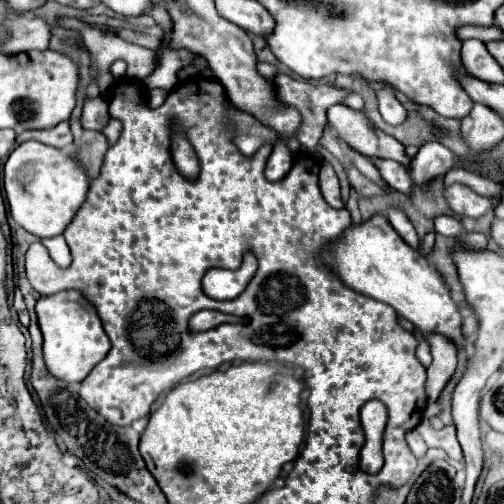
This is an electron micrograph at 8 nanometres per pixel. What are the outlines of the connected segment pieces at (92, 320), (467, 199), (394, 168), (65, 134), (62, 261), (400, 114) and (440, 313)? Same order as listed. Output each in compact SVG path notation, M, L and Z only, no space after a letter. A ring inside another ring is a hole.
M62 291L40 297L36 303L38 325L44 335L44 361L48 371L68 383L80 383L108 355L110 339L102 329L102 321L92 305L78 291Z
M452 185L444 191L444 197L448 201L448 207L456 213L456 215L468 215L468 217L482 217L488 211L492 211L492 201L488 197L482 197L478 193L474 193L470 187L466 185Z
M372 159L376 169L380 171L380 177L384 179L384 183L388 187L392 187L394 191L410 197L412 195L412 189L414 189L414 183L412 183L412 177L408 175L408 169L404 165L398 165L398 161L392 161L392 159Z
M64 121L52 129L40 129L40 131L24 131L16 137L16 143L24 143L28 139L36 139L44 145L50 145L50 147L58 147L58 149L64 149L64 147L70 147L72 145L72 133L70 133L70 125Z
M56 235L56 237L52 237L52 239L42 239L42 243L44 243L46 249L50 251L50 257L54 259L56 265L60 265L60 267L68 267L68 263L72 261L72 257L70 257L68 243L64 241L62 235Z
M384 87L378 91L378 103L380 103L380 113L386 123L400 125L406 119L406 109L398 101L396 91L392 87Z
M376 213L366 223L350 227L344 237L332 245L332 251L328 249L322 253L322 259L348 287L352 285L354 291L392 305L396 313L412 321L422 335L438 333L456 347L464 347L460 309L452 299L442 273L432 269L424 255L394 231L386 215Z

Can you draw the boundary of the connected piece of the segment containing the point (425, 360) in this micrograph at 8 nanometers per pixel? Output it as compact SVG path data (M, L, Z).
M422 337L422 341L420 341L420 345L418 345L418 349L416 349L416 357L418 357L418 361L424 365L424 367L428 367L430 363L432 363L432 355L430 355L430 343Z

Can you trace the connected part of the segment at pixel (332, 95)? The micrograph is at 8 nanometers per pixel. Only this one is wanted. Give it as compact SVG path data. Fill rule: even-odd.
M276 75L274 85L276 85L276 91L278 91L278 99L284 101L286 105L290 105L290 107L296 107L296 109L300 111L300 115L302 115L302 127L298 129L296 139L300 141L300 145L302 145L308 153L316 155L316 149L318 149L322 131L324 131L324 127L326 127L326 123L328 123L328 119L326 119L328 107L334 105L334 103L338 103L338 101L344 101L344 99L350 95L350 91L348 91L348 89L342 89L342 87L336 87L336 85L328 85L328 83L318 83L318 85L314 85L314 83L310 83L310 81L294 79L294 77L290 77L290 75Z

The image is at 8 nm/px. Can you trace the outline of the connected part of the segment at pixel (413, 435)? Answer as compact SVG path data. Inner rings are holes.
M410 431L408 435L406 435L406 443L408 443L408 447L410 447L410 451L414 453L414 457L416 459L420 459L420 457L424 457L426 455L426 443L424 443L424 439L420 437L420 433L418 431Z

